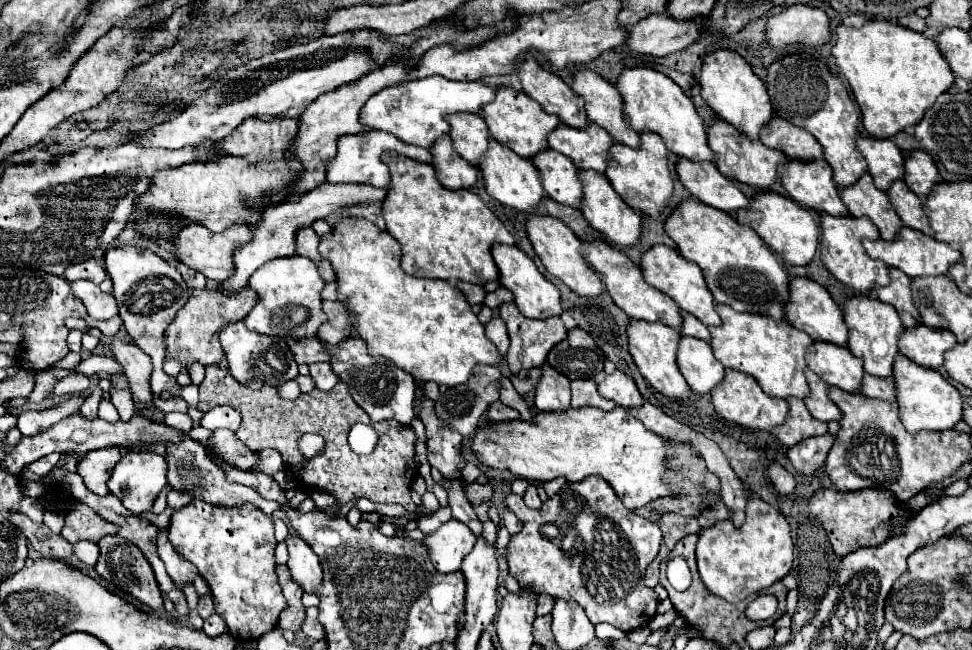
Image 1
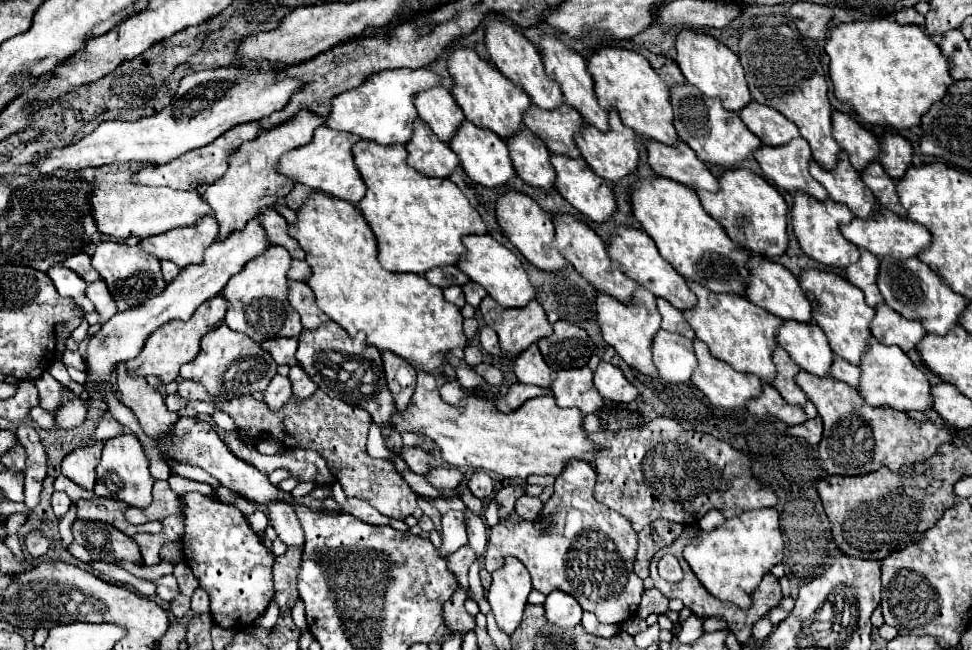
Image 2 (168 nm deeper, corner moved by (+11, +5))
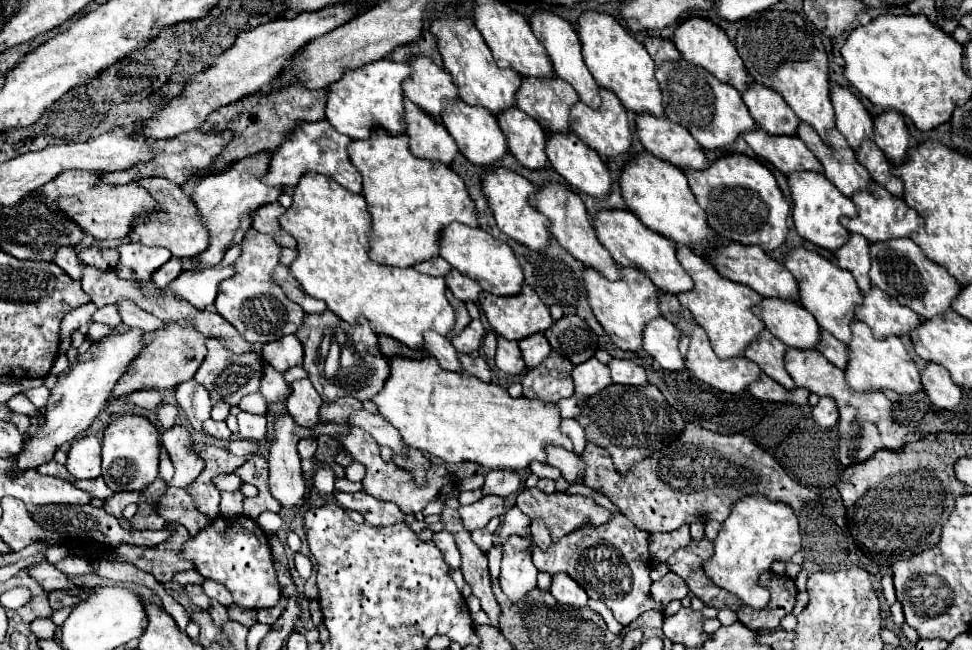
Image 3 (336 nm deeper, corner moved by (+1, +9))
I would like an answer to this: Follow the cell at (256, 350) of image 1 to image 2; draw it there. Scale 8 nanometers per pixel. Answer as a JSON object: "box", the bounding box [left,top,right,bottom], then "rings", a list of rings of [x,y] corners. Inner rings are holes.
{"box":[179,325,277,401],"rings":[[[221,325],[203,337],[199,355],[191,363],[181,367],[179,377],[201,383],[209,391],[209,395],[213,395],[213,399],[221,401],[263,391],[275,373],[277,365],[253,339],[231,331],[227,325]]]}

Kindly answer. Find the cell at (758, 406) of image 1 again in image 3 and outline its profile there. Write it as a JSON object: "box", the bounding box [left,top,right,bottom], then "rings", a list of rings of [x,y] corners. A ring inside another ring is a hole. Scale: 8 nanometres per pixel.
{"box":[661,293,761,395],"rings":[[[661,293],[661,295],[663,295],[663,315],[665,315],[669,321],[673,321],[679,331],[685,331],[685,333],[691,335],[691,343],[689,343],[689,351],[687,351],[687,371],[689,371],[695,379],[699,379],[699,381],[703,381],[703,383],[707,383],[707,385],[711,385],[711,387],[715,387],[715,389],[719,389],[719,391],[735,393],[735,395],[737,395],[737,393],[743,393],[751,383],[759,381],[761,369],[759,369],[757,363],[751,363],[749,359],[725,359],[725,361],[719,359],[719,357],[715,355],[715,351],[711,349],[711,343],[709,343],[707,333],[705,333],[699,325],[695,325],[695,323],[685,323],[685,321],[675,321],[675,319],[673,319],[671,313],[675,313],[675,311],[679,309],[677,297],[675,297],[675,295],[669,295],[669,293]]]}

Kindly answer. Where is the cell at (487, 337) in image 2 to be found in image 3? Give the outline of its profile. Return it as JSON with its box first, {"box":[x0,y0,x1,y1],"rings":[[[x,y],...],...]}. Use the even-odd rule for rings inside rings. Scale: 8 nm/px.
{"box":[495,335,525,373],"rings":[[[497,335],[495,365],[505,373],[521,373],[525,369],[525,363],[519,345],[515,341],[507,341],[503,335]]]}

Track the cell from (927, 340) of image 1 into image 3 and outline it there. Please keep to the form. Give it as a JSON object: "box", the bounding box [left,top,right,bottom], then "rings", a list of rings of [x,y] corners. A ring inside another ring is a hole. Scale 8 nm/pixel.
{"box":[855,287,921,339],"rings":[[[877,287],[865,295],[863,307],[859,307],[855,315],[859,321],[871,327],[877,339],[885,339],[889,335],[911,335],[911,331],[921,325],[921,319],[915,315],[915,311],[895,303],[895,299]]]}

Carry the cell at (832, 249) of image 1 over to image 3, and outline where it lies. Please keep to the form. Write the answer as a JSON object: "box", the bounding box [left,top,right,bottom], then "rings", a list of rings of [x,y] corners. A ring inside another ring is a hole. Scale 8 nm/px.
{"box":[789,171,857,251],"rings":[[[813,171],[789,175],[789,189],[791,189],[791,197],[793,197],[793,223],[795,223],[797,233],[803,239],[807,239],[813,245],[827,249],[827,251],[837,251],[839,247],[843,247],[843,243],[849,241],[849,231],[839,223],[839,219],[855,217],[857,207],[827,177],[813,173]]]}

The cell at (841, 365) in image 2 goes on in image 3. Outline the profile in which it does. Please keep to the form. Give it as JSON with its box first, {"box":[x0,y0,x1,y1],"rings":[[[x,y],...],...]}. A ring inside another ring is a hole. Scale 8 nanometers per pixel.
{"box":[819,331,849,369],"rings":[[[821,331],[821,345],[819,345],[819,351],[833,363],[837,365],[839,369],[847,367],[847,361],[849,361],[849,349],[845,343],[839,343],[831,333],[827,331]]]}

